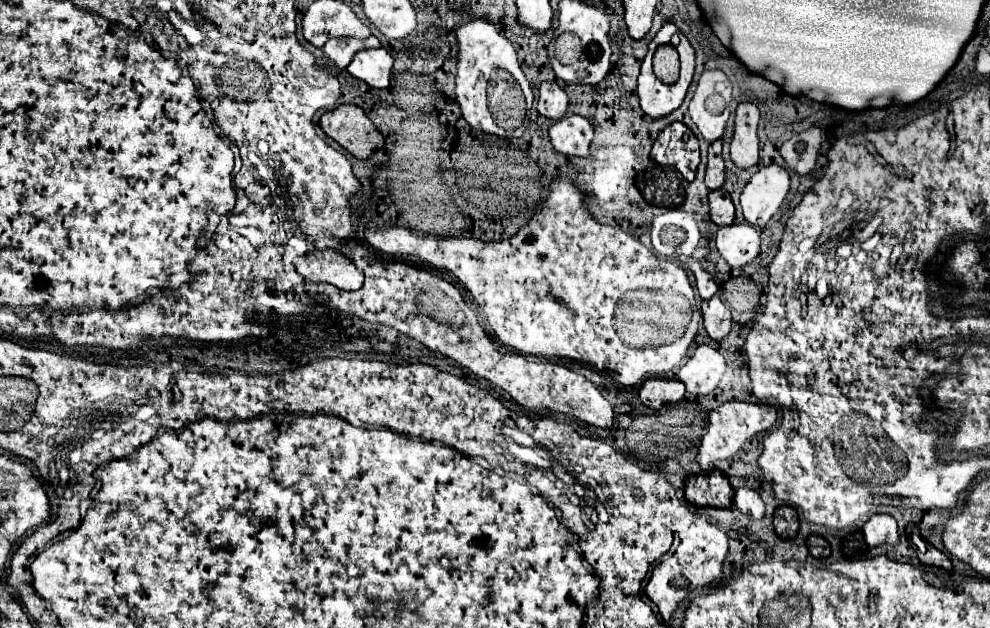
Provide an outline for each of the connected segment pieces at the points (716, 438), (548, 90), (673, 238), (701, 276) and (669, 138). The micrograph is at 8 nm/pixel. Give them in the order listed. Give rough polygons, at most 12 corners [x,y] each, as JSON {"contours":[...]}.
{"contours":[[[729,401],[709,413],[697,461],[733,457],[777,419],[771,403]],[[557,83],[539,85],[537,111],[561,119],[569,97]],[[665,211],[651,223],[657,255],[691,255],[699,227],[691,213]],[[695,259],[685,267],[693,273],[701,299],[711,299],[719,291],[713,277]],[[683,123],[657,137],[651,159],[695,179],[699,141]]]}

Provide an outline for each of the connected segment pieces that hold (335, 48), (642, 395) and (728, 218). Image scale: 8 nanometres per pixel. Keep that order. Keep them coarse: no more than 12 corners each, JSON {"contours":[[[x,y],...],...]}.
{"contours":[[[329,39],[323,53],[345,69],[361,49],[381,47],[379,39]],[[647,379],[639,399],[661,409],[683,399],[685,387],[677,379]],[[725,189],[709,193],[711,221],[731,225],[735,207]]]}

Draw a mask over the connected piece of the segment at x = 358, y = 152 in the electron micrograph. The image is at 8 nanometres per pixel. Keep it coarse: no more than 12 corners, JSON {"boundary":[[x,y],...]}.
{"boundary":[[339,105],[321,129],[357,159],[383,135],[357,105]]}

